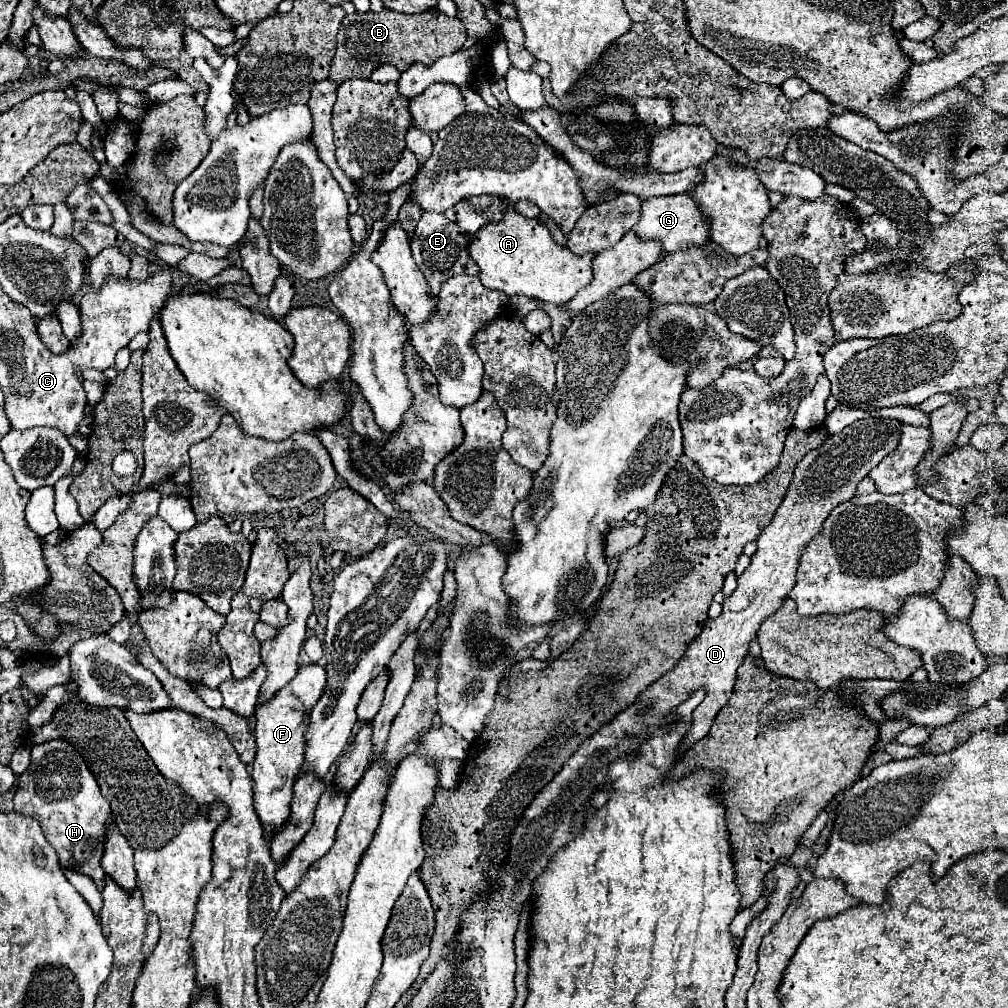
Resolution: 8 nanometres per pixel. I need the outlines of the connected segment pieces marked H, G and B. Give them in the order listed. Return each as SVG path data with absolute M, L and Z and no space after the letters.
M48 740L48 742L36 744L32 748L32 752L30 752L30 758L32 758L32 762L26 768L26 772L22 774L20 784L18 784L18 792L12 798L14 812L30 816L30 818L40 822L46 840L58 852L60 864L64 868L76 870L80 874L86 874L86 876L90 876L98 884L104 882L104 870L100 866L100 860L102 860L102 854L104 854L106 828L110 824L114 824L114 818L112 818L108 800L100 794L98 782L94 780L92 772L88 770L86 762L82 760L82 756L64 740Z
M688 194L676 196L658 196L648 198L642 204L642 218L634 226L634 232L644 240L658 240L664 246L664 252L686 250L690 246L702 246L710 240L710 222L702 214L698 204Z
M384 8L382 12L346 14L338 34L336 56L330 66L330 80L342 84L350 78L370 78L374 68L378 68L382 62L394 64L400 72L414 62L430 66L440 56L458 52L464 42L466 28L462 28L462 22L438 12L436 8L422 14L400 14L390 8Z

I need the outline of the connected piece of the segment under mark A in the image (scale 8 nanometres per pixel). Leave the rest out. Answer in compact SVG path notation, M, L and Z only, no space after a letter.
M512 208L506 210L504 222L486 224L470 242L468 252L472 260L476 260L476 264L480 266L480 280L486 288L504 292L506 296L524 294L540 298L556 306L570 302L580 288L590 284L590 266L592 258L596 256L592 252L584 256L572 254L570 248L556 244L548 228L544 228L536 218L524 218Z

